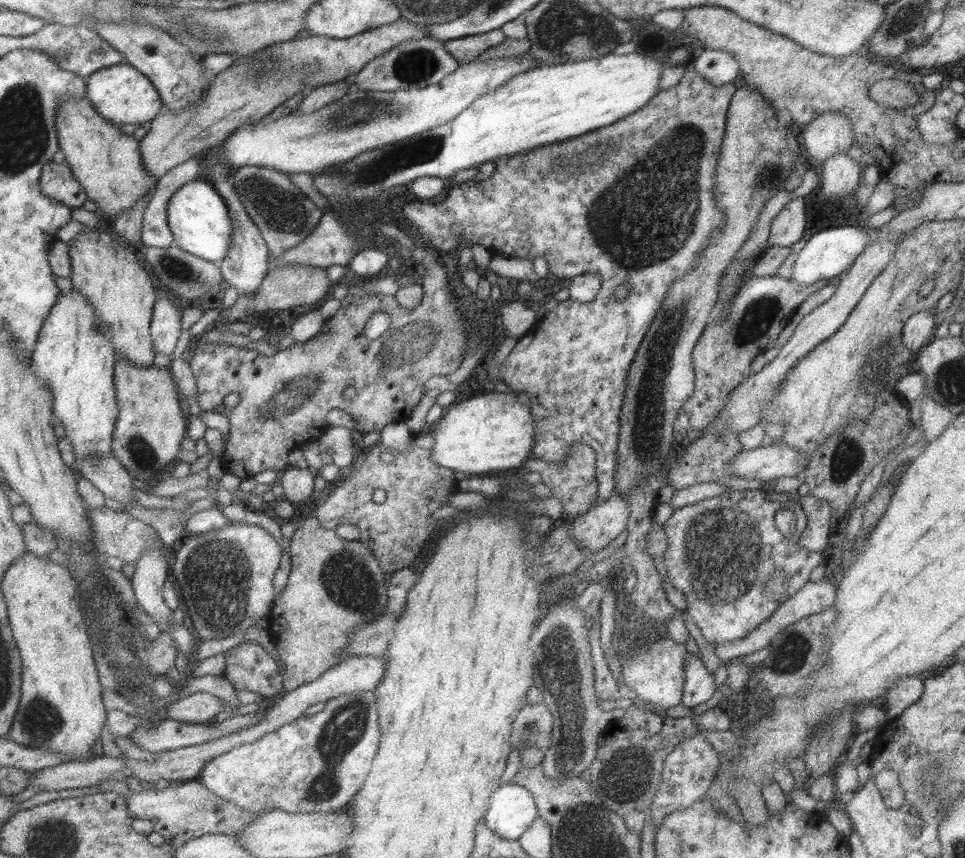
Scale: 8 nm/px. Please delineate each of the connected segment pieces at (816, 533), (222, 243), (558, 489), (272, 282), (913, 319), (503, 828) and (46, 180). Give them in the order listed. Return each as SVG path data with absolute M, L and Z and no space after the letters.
M812 495L799 496L797 501L808 520L801 537L797 539L797 545L805 551L822 553L833 523L831 506Z
M203 178L190 180L173 191L167 201L166 221L175 245L181 250L215 263L226 255L230 243L230 216L218 192Z
M573 443L568 453L560 461L546 461L537 457L527 460L527 470L538 472L542 483L551 492L551 500L557 498L561 502L562 518L574 519L593 508L593 497L597 496L598 482L595 478L595 457L591 447L585 443Z
M286 264L285 266L272 267L267 270L266 275L259 283L259 290L251 296L238 296L236 302L226 309L220 311L220 318L227 320L238 320L266 310L284 311L293 309L303 304L313 304L327 296L331 290L332 283L327 280L324 269L317 266L305 264Z
M927 310L911 314L903 323L901 329L901 342L905 348L912 351L919 350L922 346L929 344L929 341L940 331L934 319L936 316Z
M507 782L500 783L499 788L491 794L483 820L494 835L516 841L537 816L531 792Z
M47 162L41 169L38 185L43 196L48 196L67 208L79 208L88 200L83 187L75 180L65 162Z

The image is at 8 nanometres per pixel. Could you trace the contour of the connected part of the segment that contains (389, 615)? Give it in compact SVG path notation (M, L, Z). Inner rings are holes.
M313 515L310 518L303 520L301 526L295 528L293 536L291 536L291 543L289 544L287 553L290 557L290 572L287 576L287 582L286 585L283 586L283 590L274 595L266 620L267 627L269 627L267 630L268 635L273 645L275 645L279 658L284 662L285 671L280 675L274 659L270 657L263 648L254 642L243 641L241 644L237 644L237 646L230 648L223 653L224 672L221 676L224 676L228 682L231 683L231 686L233 686L235 691L249 690L249 692L257 693L259 697L273 696L278 692L289 692L303 683L315 680L322 672L325 672L329 667L333 666L333 664L339 661L343 662L352 656L371 656L378 658L382 650L389 644L389 640L391 640L393 634L395 634L394 622L401 614L404 602L406 603L407 591L416 583L417 578L419 578L417 574L411 572L411 570L408 570L406 567L393 572L393 574L386 579L383 572L381 572L381 568L378 566L377 559L371 555L371 551L369 551L367 547L363 547L363 544L360 544L358 541L347 541L337 538L333 529L325 530L325 528L321 528L318 520Z

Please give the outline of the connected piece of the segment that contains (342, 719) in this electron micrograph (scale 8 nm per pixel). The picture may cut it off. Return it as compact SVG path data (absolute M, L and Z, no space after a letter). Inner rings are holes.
M372 691L333 697L327 700L318 713L301 714L274 731L264 734L260 739L240 744L219 756L214 756L203 765L198 780L219 798L231 801L255 814L263 814L265 808L281 809L291 814L343 810L370 772L379 740L376 718L377 709Z

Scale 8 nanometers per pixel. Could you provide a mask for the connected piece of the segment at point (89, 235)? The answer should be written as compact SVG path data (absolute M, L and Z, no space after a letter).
M106 226L104 230L83 231L68 242L72 288L85 296L101 322L109 326L115 356L137 366L153 365L154 348L150 339L150 320L156 290L131 247L124 245Z

